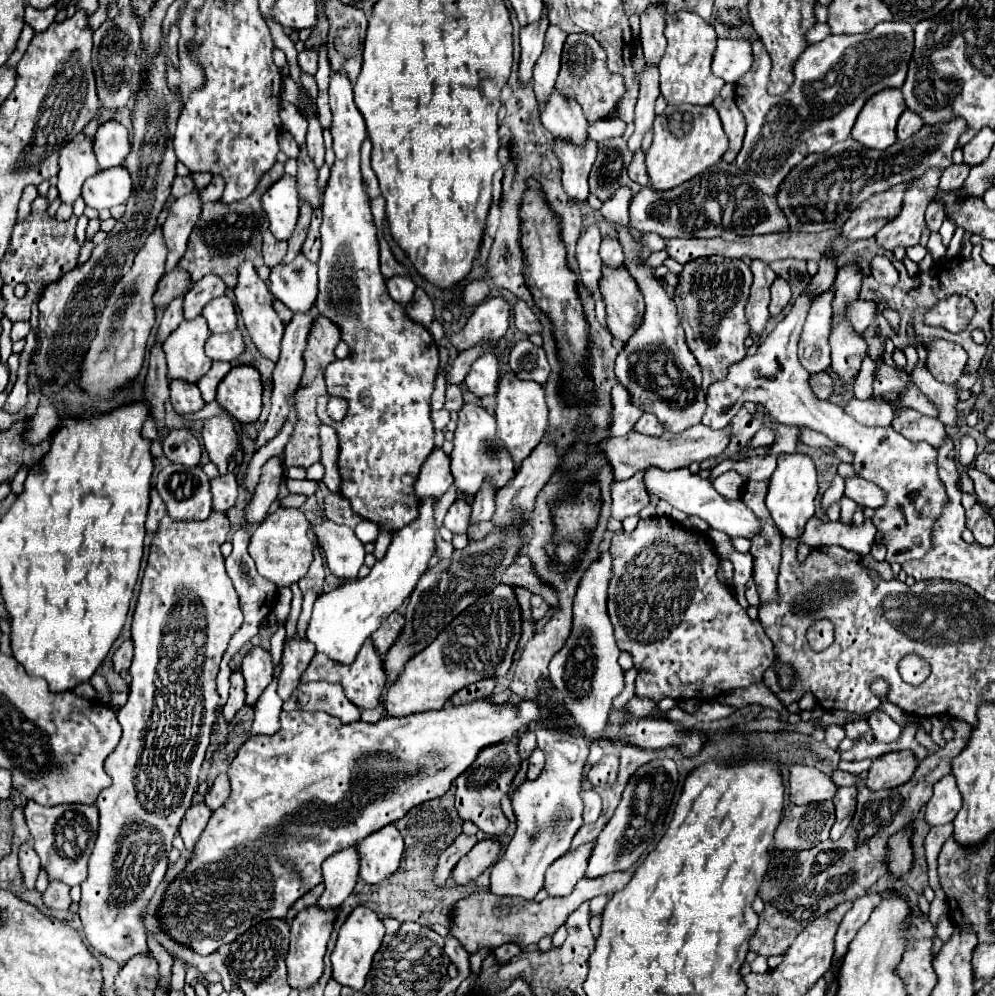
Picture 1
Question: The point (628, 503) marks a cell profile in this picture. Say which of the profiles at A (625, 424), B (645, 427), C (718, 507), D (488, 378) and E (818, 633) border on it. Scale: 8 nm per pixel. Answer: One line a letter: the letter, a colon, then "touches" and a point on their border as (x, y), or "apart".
A: apart
B: apart
C: touches (644, 486)
D: apart
E: apart

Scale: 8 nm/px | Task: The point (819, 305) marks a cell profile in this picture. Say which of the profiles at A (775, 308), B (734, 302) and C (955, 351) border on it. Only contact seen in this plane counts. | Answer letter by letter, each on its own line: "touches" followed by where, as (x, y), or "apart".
A: apart
B: apart
C: apart

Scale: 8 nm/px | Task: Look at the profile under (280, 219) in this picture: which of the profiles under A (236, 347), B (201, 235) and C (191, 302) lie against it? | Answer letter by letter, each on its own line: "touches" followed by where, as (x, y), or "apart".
A: apart
B: touches (261, 203)
C: apart

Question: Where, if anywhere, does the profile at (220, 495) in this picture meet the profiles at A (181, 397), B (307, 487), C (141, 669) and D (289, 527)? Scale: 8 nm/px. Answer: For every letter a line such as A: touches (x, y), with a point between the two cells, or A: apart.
A: apart
B: apart
C: touches (219, 510)
D: apart

